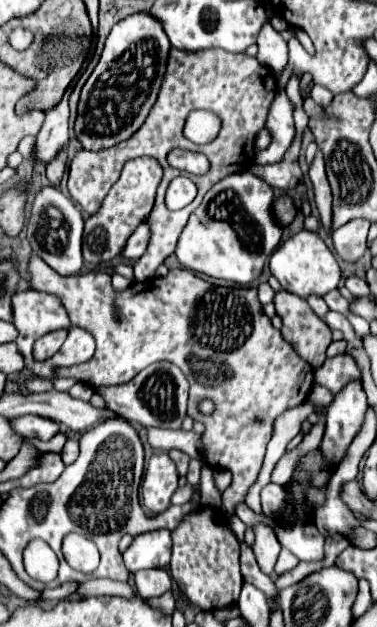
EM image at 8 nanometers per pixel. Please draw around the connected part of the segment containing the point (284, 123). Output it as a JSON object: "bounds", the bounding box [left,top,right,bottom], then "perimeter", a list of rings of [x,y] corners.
{"bounds":[255,89,294,165],"perimeter":[[[285,89],[277,91],[271,103],[266,119],[266,129],[270,131],[270,145],[255,155],[255,163],[267,165],[278,163],[282,155],[288,151],[294,139],[293,104],[290,102]]]}

